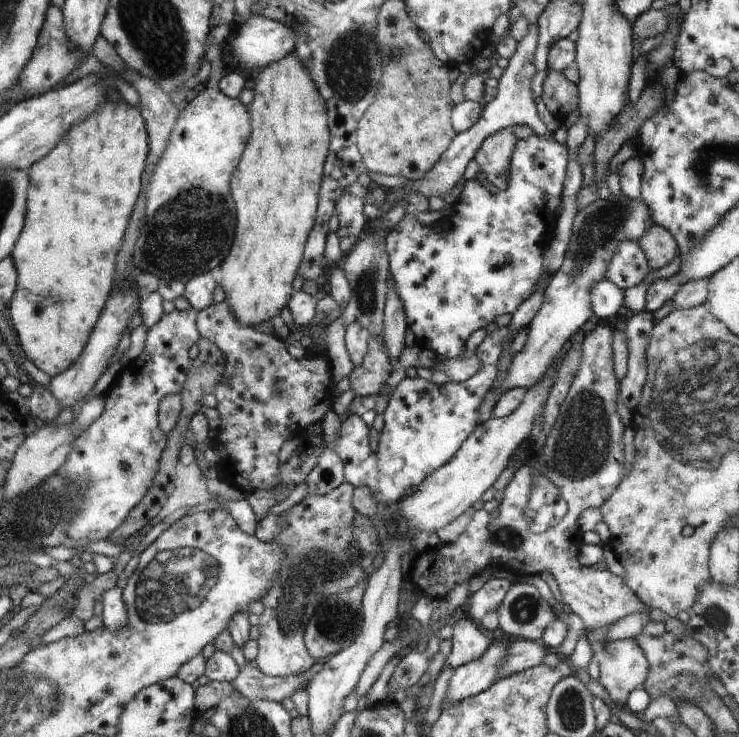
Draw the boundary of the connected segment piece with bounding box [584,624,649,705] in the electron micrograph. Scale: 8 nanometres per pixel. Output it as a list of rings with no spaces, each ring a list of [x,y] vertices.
[[[613,624],[605,625],[596,629],[584,629],[585,635],[592,648],[593,657],[600,668],[599,682],[604,686],[604,690],[610,695],[612,700],[620,705],[626,703],[626,698],[638,686],[645,684],[649,678],[649,659],[646,658],[645,651],[638,646],[634,639],[608,640],[606,638],[608,630]]]

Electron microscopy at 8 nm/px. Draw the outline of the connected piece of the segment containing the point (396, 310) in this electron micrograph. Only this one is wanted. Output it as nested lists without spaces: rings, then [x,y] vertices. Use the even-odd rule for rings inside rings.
[[[390,272],[384,312],[384,342],[386,342],[390,356],[398,360],[402,350],[404,350],[405,332],[409,328],[405,320],[402,302],[395,291]]]

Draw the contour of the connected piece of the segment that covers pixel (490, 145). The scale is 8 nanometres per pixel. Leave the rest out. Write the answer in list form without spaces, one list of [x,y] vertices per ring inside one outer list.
[[[512,127],[498,129],[486,137],[474,158],[482,168],[482,173],[487,180],[498,190],[503,191],[508,188],[510,159],[516,141]]]

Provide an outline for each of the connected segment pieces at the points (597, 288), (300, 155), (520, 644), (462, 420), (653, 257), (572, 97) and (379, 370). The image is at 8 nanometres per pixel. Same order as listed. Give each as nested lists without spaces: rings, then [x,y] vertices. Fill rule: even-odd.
[[[608,280],[598,281],[593,285],[591,300],[593,312],[600,321],[608,320],[617,314],[625,304],[624,291]]]
[[[291,53],[251,76],[255,82],[254,100],[248,108],[250,112],[254,110],[253,131],[230,179],[230,193],[237,208],[238,236],[234,239],[234,248],[220,264],[220,272],[222,290],[230,310],[239,323],[254,328],[256,324],[278,316],[292,294],[292,282],[302,262],[302,250],[313,230],[332,132],[328,128],[325,102],[296,54],[294,57]]]
[[[517,639],[510,642],[506,648],[506,660],[496,674],[496,680],[501,681],[510,674],[538,666],[550,650],[552,649],[546,647],[542,641],[530,642],[530,640]]]
[[[503,326],[492,332],[487,332],[474,354],[480,360],[480,372],[474,374],[474,377],[467,382],[456,383],[451,381],[433,384],[418,376],[414,378],[405,376],[394,390],[387,402],[387,408],[384,410],[384,428],[379,439],[378,450],[370,448],[370,428],[358,414],[350,414],[342,422],[338,440],[334,442],[334,452],[338,454],[338,458],[344,464],[345,482],[353,488],[358,488],[358,486],[370,488],[374,500],[380,507],[392,506],[398,503],[400,498],[407,496],[411,488],[420,486],[431,473],[434,473],[434,470],[446,465],[446,462],[449,462],[454,454],[457,454],[458,450],[461,449],[462,442],[465,442],[479,426],[480,406],[482,406],[490,386],[493,386],[498,378],[498,365],[501,362],[502,350],[504,350],[509,336],[510,326]]]
[[[658,224],[651,225],[639,245],[645,251],[653,270],[666,266],[680,252],[677,239],[669,230]]]
[[[548,68],[546,80],[543,82],[541,98],[545,102],[547,109],[560,119],[579,108],[577,85],[568,81],[564,73],[552,71],[552,68]]]
[[[369,338],[369,350],[360,366],[355,366],[347,376],[350,389],[355,396],[365,398],[375,396],[387,384],[391,376],[391,364],[384,351],[381,350],[380,340]]]

